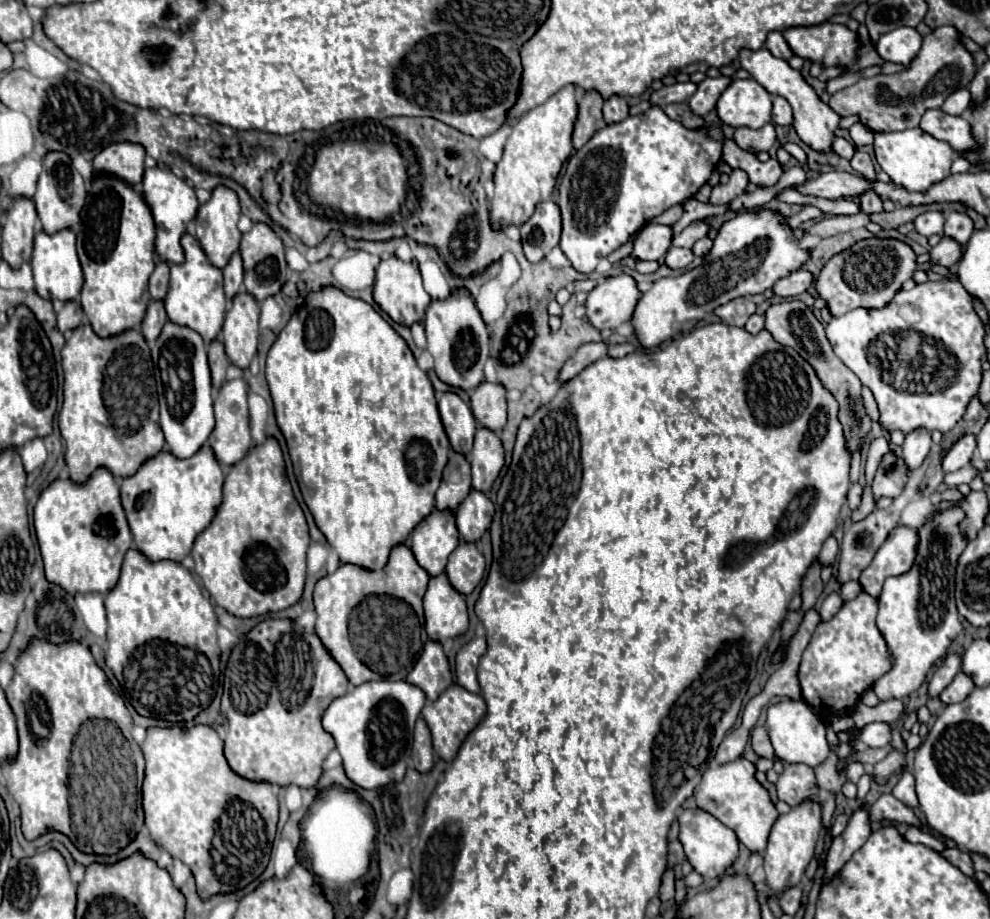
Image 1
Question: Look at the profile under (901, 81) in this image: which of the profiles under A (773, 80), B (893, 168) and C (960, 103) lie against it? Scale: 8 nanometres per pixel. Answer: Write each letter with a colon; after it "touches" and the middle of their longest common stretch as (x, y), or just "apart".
A: touches (833, 111)
B: touches (896, 131)
C: touches (953, 92)

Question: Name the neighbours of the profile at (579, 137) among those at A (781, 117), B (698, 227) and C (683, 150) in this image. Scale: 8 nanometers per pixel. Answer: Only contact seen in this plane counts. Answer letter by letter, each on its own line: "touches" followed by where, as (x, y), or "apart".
A: apart
B: apart
C: touches (590, 138)

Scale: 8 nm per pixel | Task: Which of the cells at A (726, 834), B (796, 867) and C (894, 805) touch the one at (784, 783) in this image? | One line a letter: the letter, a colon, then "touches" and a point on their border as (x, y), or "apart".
A: apart
B: touches (803, 802)
C: apart

